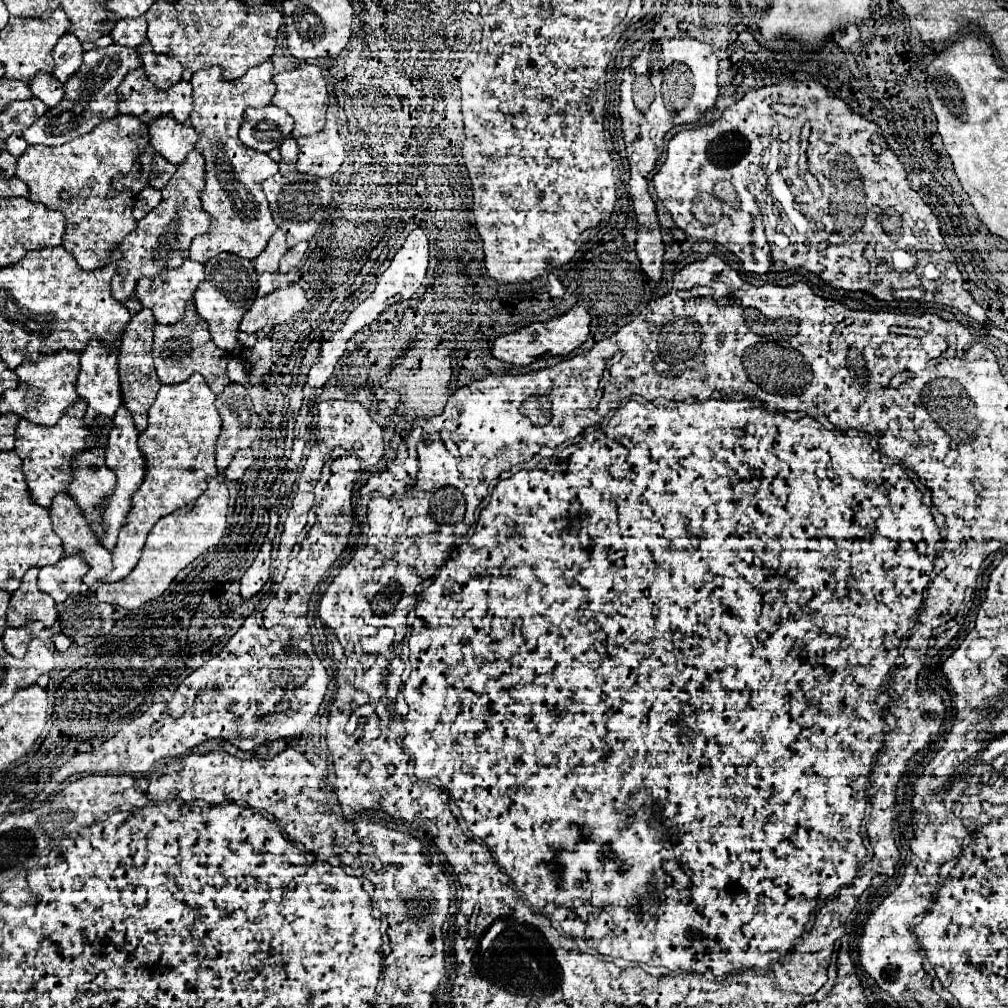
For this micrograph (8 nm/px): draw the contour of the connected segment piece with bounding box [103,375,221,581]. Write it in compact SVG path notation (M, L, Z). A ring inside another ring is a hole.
M191 375L179 385L161 385L155 403L149 409L149 427L139 435L139 451L145 457L145 477L137 495L131 499L127 523L119 531L113 553L113 571L103 581L119 581L131 573L141 557L147 533L157 519L179 507L193 503L207 487L207 477L217 477L215 443L221 429L221 417L215 409L215 393L201 375Z

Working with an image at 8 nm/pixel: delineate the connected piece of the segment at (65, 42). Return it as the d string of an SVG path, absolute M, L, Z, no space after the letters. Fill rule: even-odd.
M65 33L61 37L61 41L57 41L57 45L53 47L53 61L55 61L53 75L55 75L55 79L65 83L73 75L73 71L81 65L81 55L83 55L81 41L77 37L73 37L73 33Z

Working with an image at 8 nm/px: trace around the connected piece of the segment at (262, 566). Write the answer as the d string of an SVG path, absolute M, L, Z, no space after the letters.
M259 555L259 557L255 557L253 565L241 577L241 583L239 583L241 597L249 599L251 595L259 593L267 579L269 579L269 559L265 559L265 555Z

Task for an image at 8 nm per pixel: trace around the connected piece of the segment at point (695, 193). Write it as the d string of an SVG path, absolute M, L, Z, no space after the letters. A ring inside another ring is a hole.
M785 77L777 85L765 85L765 87L747 89L747 93L743 95L743 99L739 99L735 105L727 107L717 121L673 135L669 139L669 143L667 143L665 161L659 167L659 171L653 175L652 182L655 185L657 197L663 201L665 209L669 209L669 213L671 213L671 217L673 217L673 221L675 221L675 225L679 229L683 229L687 235L691 235L691 237L695 237L699 241L717 241L717 243L723 243L731 253L735 253L741 259L741 263L745 265L745 271L753 271L757 275L763 275L767 271L787 271L787 269L793 269L793 267L803 267L807 271L817 273L831 287L847 289L847 291L857 291L857 289L869 291L877 299L885 299L885 301L891 301L893 299L893 291L897 291L897 289L903 289L903 287L921 287L925 291L925 297L923 297L925 301L937 303L937 305L955 307L955 309L963 311L965 315L969 315L971 319L975 319L979 323L985 323L987 321L985 309L981 305L977 305L973 301L973 297L963 289L961 271L957 269L957 263L955 263L953 253L949 249L945 249L945 241L943 241L941 227L939 227L939 221L937 221L935 213L919 197L919 193L915 189L911 189L911 185L907 181L905 165L899 161L899 157L895 155L895 151L887 145L887 141L885 141L883 131L879 129L879 125L873 123L873 121L867 121L863 115L855 113L847 105L845 99L841 99L839 95L827 91L817 81L795 81L795 79ZM805 121L809 123L809 137L807 137L805 155L799 157L801 155L801 139L799 139L799 133L801 133ZM797 165L799 165L799 177L801 177L799 183L801 183L801 187L807 187L807 191L813 193L813 195L809 195L807 191L803 191L801 187L797 187Z

